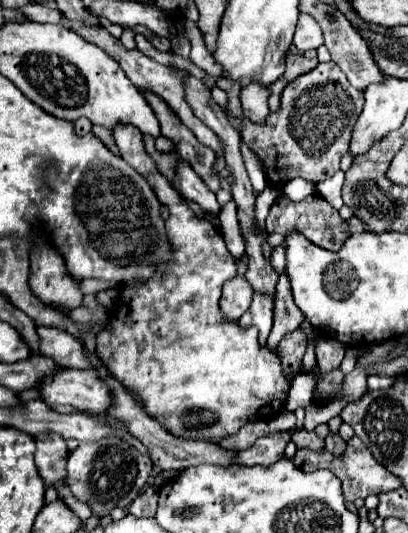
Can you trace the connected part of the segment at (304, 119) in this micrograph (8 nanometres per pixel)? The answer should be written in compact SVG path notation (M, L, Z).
M323 62L309 74L289 82L283 90L279 110L271 112L263 124L243 116L239 104L241 84L221 76L217 86L227 92L227 112L239 118L241 140L257 154L269 184L281 186L293 178L305 178L311 184L319 184L339 170L339 160L349 148L351 128L363 108L363 92L349 84L337 64Z

